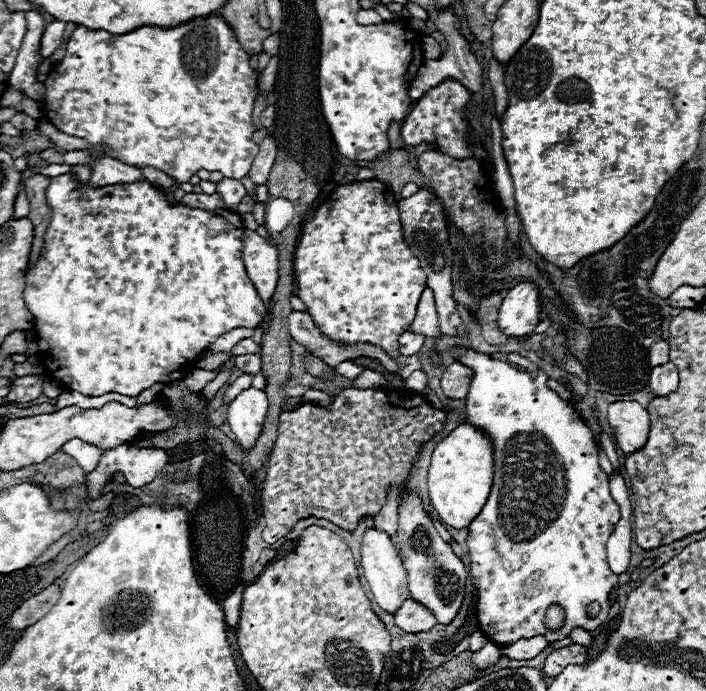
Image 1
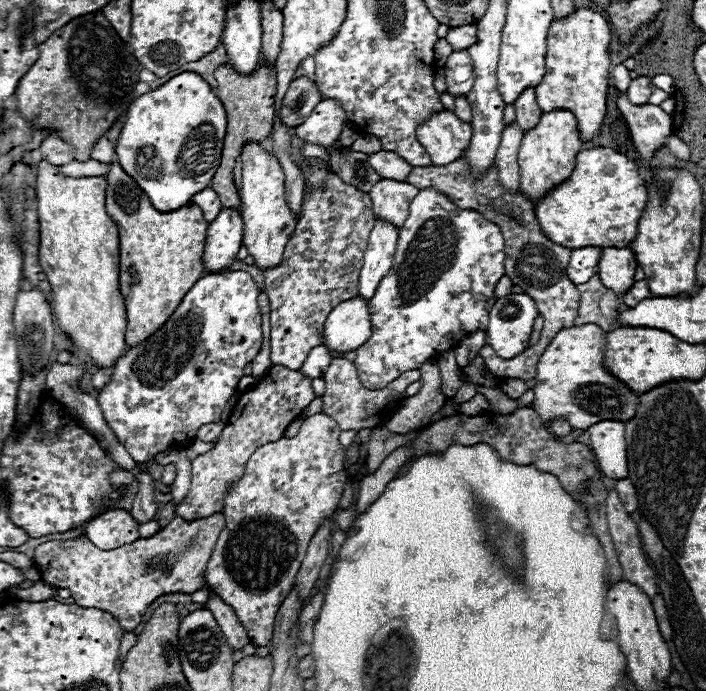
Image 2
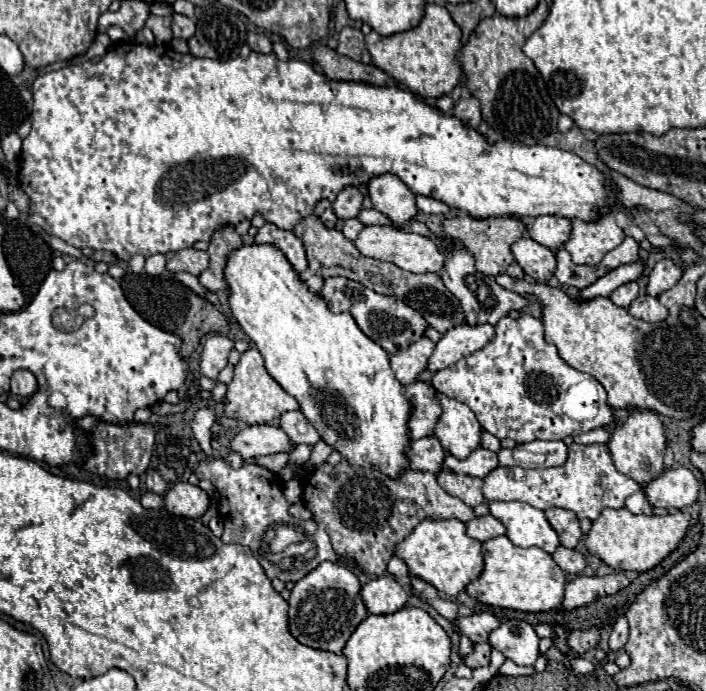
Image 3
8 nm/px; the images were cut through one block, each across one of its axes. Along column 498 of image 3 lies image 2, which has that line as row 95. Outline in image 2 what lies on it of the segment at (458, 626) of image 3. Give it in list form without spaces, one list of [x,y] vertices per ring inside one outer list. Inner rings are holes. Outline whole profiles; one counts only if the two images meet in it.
[[[626,94],[618,98],[618,108],[628,122],[634,146],[640,154],[640,166],[646,168],[648,176],[652,176],[654,166],[650,160],[658,148],[666,146],[668,136],[672,134],[672,116],[654,104],[634,106],[628,102]]]

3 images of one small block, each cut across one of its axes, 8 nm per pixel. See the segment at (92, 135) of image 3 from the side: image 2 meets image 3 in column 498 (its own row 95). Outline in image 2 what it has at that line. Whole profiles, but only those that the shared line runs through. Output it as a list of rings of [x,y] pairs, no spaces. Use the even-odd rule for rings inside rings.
[[[182,72],[132,102],[118,138],[116,160],[124,168],[124,172],[130,174],[138,182],[138,186],[148,194],[156,210],[170,212],[188,204],[194,194],[208,188],[222,158],[226,124],[226,110],[212,86],[196,72]]]

